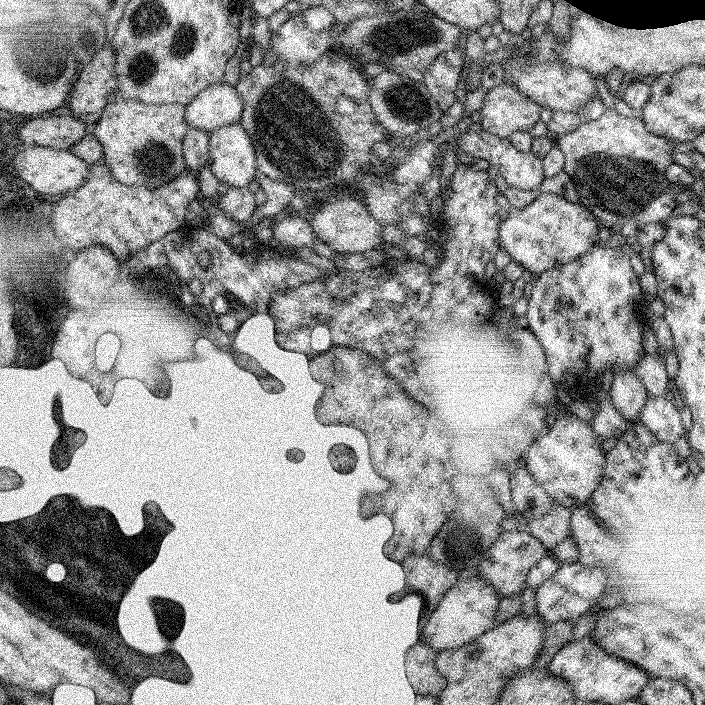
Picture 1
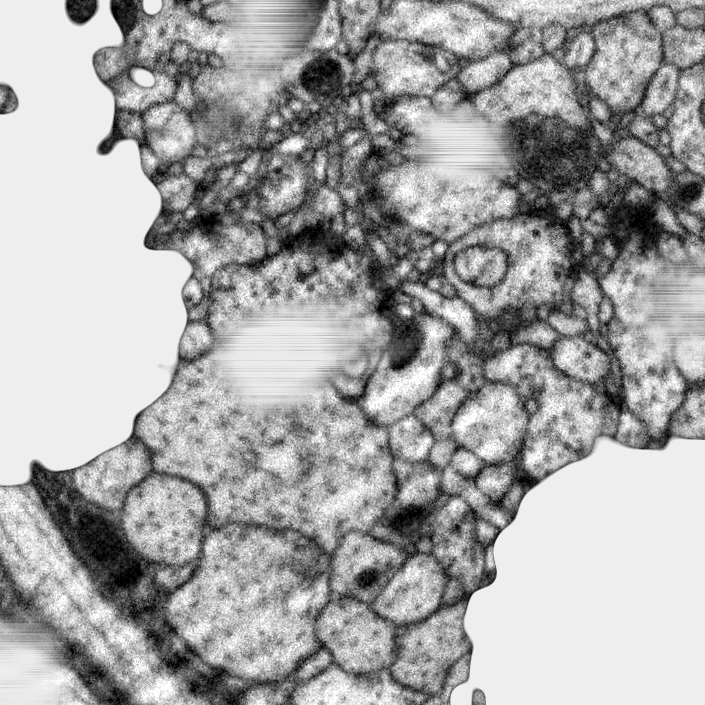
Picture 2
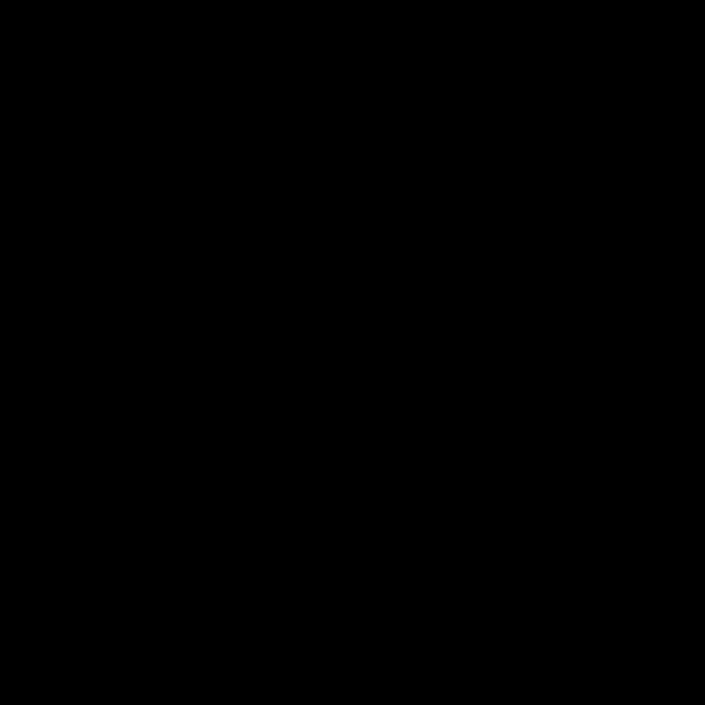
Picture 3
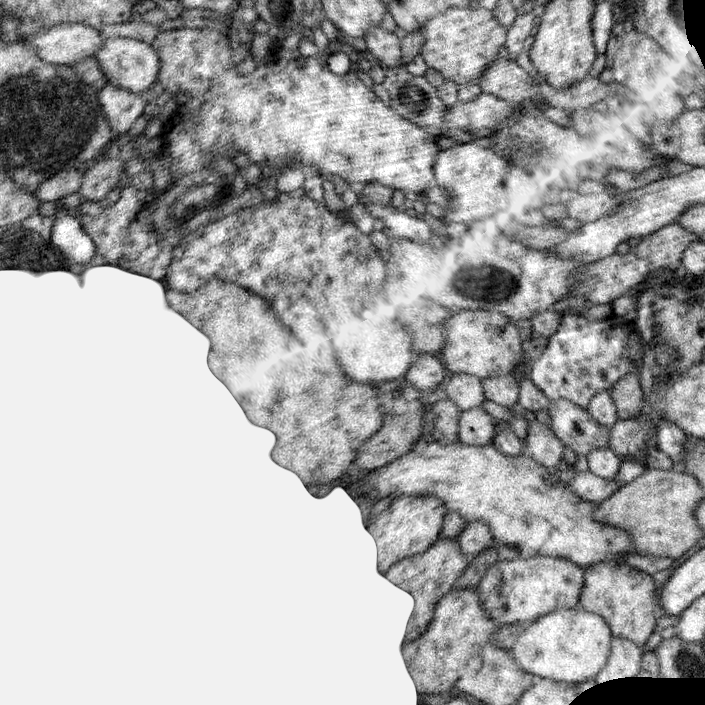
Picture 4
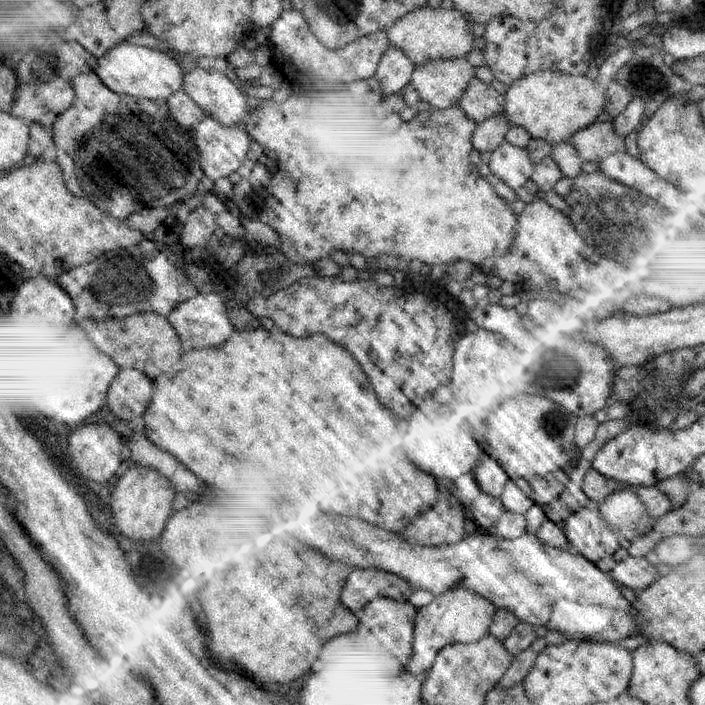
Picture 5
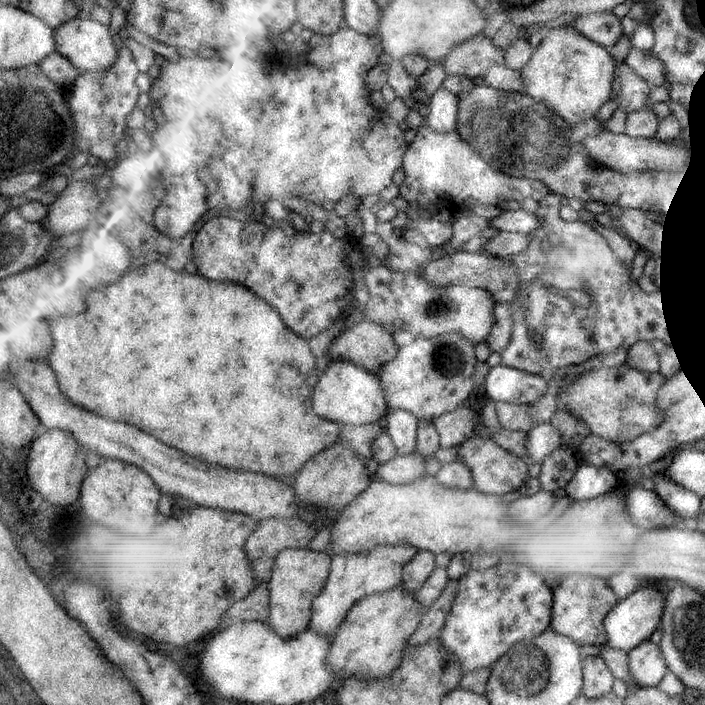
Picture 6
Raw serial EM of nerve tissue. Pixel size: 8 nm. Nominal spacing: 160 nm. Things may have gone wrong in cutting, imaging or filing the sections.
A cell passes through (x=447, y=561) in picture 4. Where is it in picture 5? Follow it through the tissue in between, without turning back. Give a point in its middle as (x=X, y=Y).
(x=455, y=688)

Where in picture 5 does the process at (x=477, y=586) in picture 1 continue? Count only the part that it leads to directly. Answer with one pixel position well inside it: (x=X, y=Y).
(x=457, y=616)

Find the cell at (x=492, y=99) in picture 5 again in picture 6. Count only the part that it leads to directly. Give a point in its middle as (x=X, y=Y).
(x=362, y=15)

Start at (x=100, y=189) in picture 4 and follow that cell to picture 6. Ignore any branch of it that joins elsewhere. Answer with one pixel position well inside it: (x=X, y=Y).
(x=78, y=204)

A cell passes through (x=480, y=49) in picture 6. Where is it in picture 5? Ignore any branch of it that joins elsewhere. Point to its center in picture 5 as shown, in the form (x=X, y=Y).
(x=598, y=140)

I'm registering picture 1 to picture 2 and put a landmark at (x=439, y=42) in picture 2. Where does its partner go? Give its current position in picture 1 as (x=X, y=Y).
(x=518, y=85)

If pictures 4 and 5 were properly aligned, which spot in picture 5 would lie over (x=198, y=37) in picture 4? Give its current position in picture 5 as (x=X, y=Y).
(x=303, y=108)

